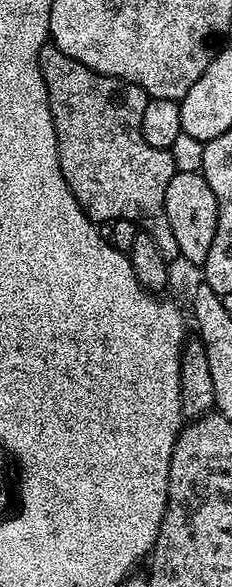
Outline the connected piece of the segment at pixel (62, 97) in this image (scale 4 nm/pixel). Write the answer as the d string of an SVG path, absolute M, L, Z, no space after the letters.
M50 42L44 44L39 52L39 65L59 143L61 174L65 174L65 182L69 182L69 190L73 190L81 210L96 222L128 219L139 230L151 235L168 262L174 261L179 251L173 226L169 226L169 218L165 214L165 190L169 186L169 178L173 178L177 170L177 164L168 149L149 146L141 134L141 118L145 118L149 99L147 92L136 84L94 72L89 66L69 58L69 54L61 54L61 50Z

